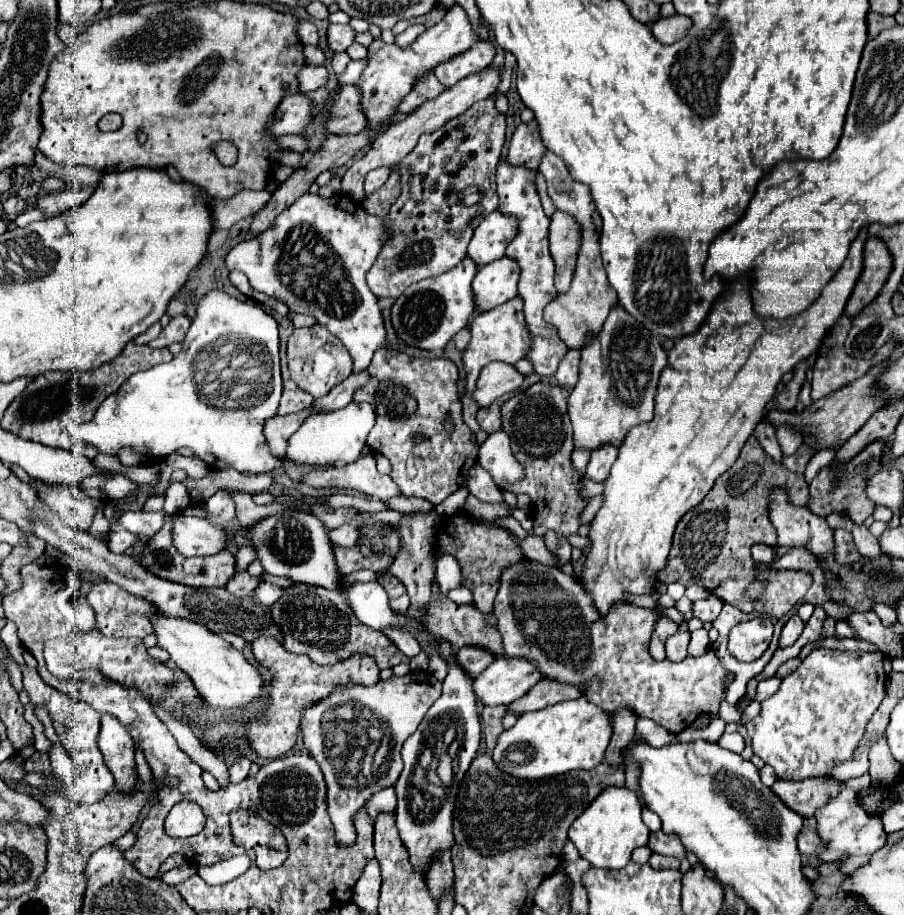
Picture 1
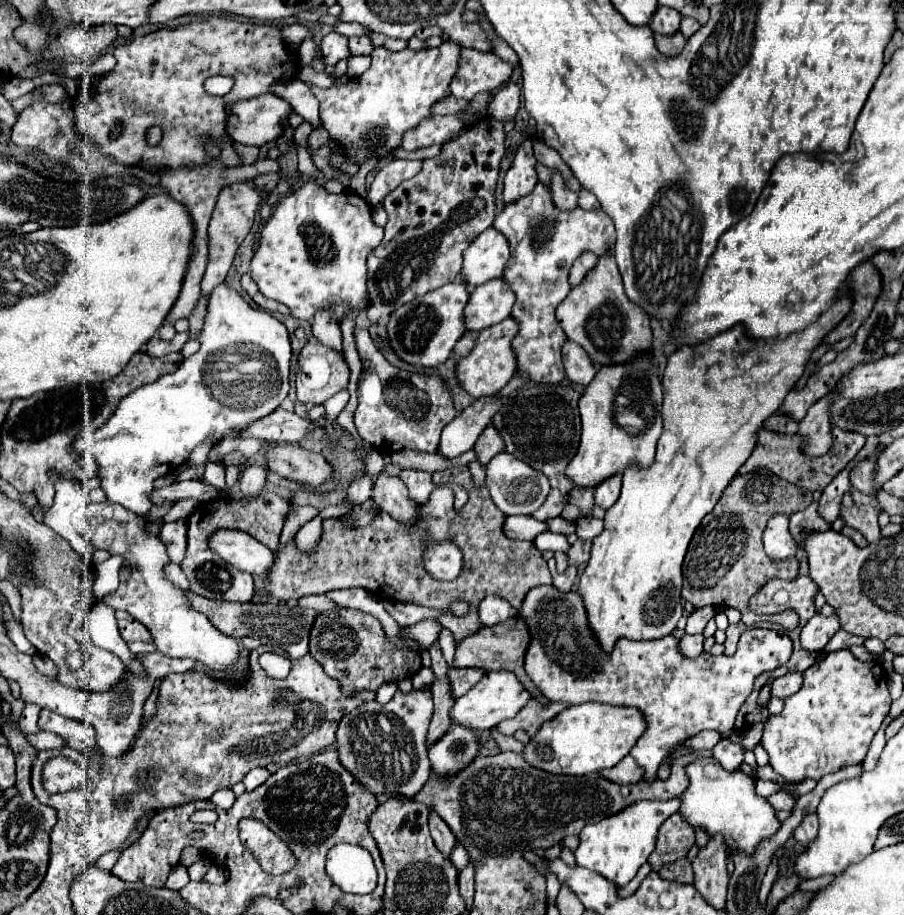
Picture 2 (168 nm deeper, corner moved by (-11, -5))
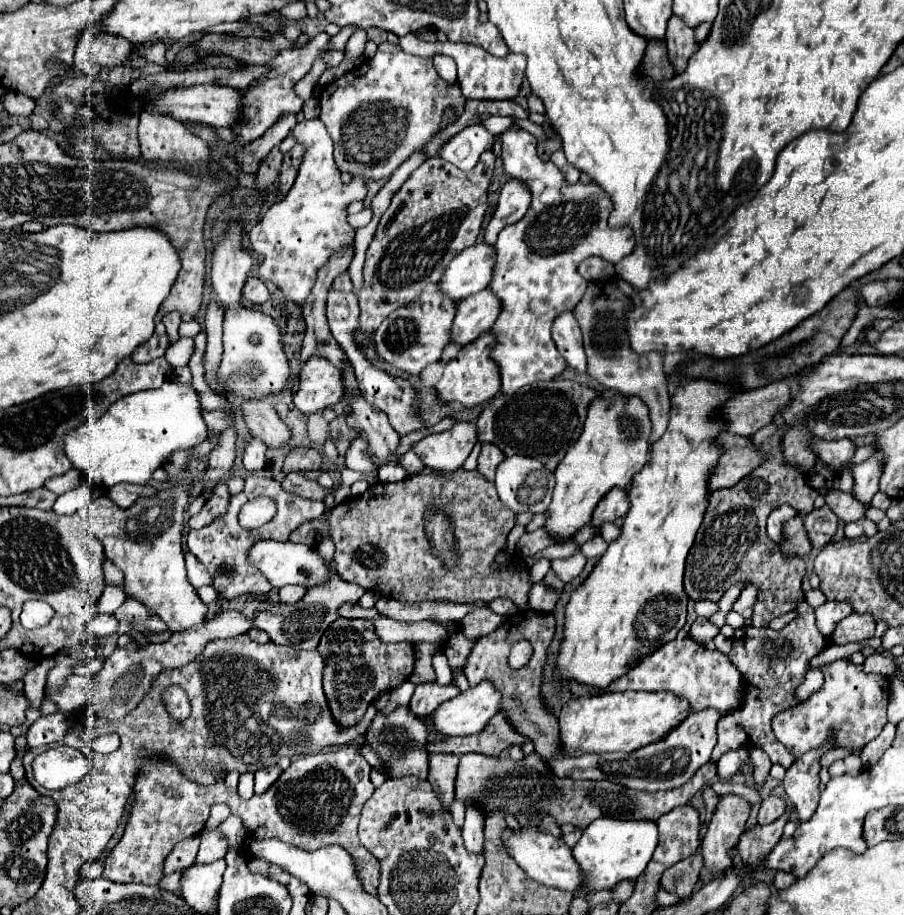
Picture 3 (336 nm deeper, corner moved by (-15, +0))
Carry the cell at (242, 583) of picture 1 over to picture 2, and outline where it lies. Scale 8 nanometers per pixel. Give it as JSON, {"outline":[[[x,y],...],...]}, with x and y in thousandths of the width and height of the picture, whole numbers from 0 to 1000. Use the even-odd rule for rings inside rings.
{"outline":[[[501,509],[492,516],[481,516],[479,527],[483,533],[475,549],[463,554],[463,568],[455,575],[435,568],[428,560],[419,560],[417,566],[402,577],[384,577],[371,566],[357,568],[357,588],[348,603],[335,608],[329,603],[326,595],[320,592],[298,623],[295,640],[287,649],[300,649],[304,656],[322,656],[340,649],[360,649],[373,643],[404,643],[424,656],[457,658],[483,667],[497,667],[503,656],[517,658],[519,667],[528,667],[528,660],[539,649],[550,649],[574,667],[581,649],[590,640],[610,638],[603,610],[590,592],[565,590],[556,584],[554,575],[559,562],[543,549],[539,533],[523,536],[517,509]],[[492,527],[503,527],[517,533],[519,546],[510,560],[502,556],[501,537],[488,531]],[[492,590],[501,590],[510,599],[517,597],[517,601],[510,601],[517,619],[512,619],[503,636],[481,634],[468,620],[467,608],[472,592]]]}

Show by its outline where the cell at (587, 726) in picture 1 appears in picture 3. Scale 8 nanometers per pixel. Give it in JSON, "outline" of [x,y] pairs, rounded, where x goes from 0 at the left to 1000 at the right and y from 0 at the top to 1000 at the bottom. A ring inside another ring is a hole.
{"outline":[[[687,755],[667,760],[634,762],[621,777],[621,812],[625,825],[640,827],[640,823],[674,823],[674,821],[702,821],[718,812],[729,810],[747,797],[760,781],[764,770],[758,762],[729,755]]]}

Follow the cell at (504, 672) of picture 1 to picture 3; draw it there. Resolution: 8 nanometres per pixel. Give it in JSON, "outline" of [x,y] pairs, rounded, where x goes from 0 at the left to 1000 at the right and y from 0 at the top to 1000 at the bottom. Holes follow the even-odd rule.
{"outline":[[[532,744],[528,751],[486,770],[486,775],[472,784],[472,790],[490,805],[521,803],[537,795],[537,790],[552,777],[552,770],[552,755],[541,744]]]}

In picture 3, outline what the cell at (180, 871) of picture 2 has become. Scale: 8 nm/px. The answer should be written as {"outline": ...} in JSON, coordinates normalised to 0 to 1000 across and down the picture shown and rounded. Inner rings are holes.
{"outline":[[[200,952],[180,958],[180,961],[176,963],[176,969],[178,969],[180,974],[189,974],[189,976],[194,976],[194,974],[198,972],[198,961],[200,961]]]}

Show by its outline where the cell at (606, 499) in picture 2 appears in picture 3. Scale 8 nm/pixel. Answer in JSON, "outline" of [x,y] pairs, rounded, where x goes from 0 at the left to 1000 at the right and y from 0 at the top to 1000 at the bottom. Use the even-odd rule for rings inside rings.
{"outline":[[[678,534],[674,537],[667,548],[660,552],[658,561],[656,561],[656,569],[654,569],[654,576],[658,578],[658,583],[663,585],[665,583],[665,574],[667,572],[678,572],[680,567],[687,567],[694,563],[694,556],[696,556],[696,548],[694,548],[694,541],[689,534]]]}

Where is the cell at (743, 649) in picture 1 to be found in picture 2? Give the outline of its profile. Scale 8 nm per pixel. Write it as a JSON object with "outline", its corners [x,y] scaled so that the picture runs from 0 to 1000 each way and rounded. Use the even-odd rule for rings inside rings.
{"outline":[[[612,638],[587,643],[572,671],[583,680],[583,686],[587,689],[587,706],[583,706],[583,715],[581,715],[583,739],[587,741],[587,745],[592,745],[596,756],[607,767],[627,767],[627,769],[669,767],[680,772],[707,774],[716,796],[711,804],[705,809],[705,813],[698,817],[698,826],[711,839],[711,855],[718,855],[718,857],[725,855],[731,831],[740,826],[740,822],[756,809],[773,802],[775,798],[795,798],[798,802],[809,800],[815,776],[820,774],[820,769],[833,754],[835,739],[868,726],[877,710],[871,693],[860,689],[848,689],[848,686],[829,686],[822,691],[815,713],[811,717],[799,715],[798,721],[792,721],[793,719],[789,717],[785,717],[787,721],[780,721],[782,715],[769,721],[756,719],[751,715],[749,699],[744,695],[733,695],[729,699],[685,697],[678,710],[669,713],[663,699],[658,699],[658,691],[654,689],[649,680],[649,667],[645,662],[643,649],[636,645],[621,647]]]}

